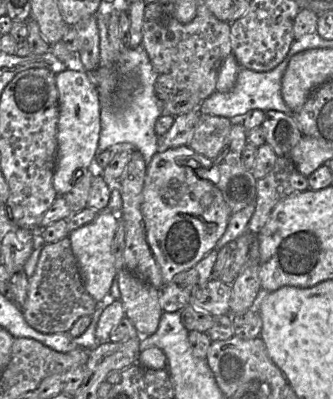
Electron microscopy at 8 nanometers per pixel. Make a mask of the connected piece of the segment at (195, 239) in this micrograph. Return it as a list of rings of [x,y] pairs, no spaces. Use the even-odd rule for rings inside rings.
[[[188,145],[160,149],[147,165],[141,211],[147,243],[159,264],[164,285],[215,249],[232,216],[216,185],[195,174],[195,169],[211,169],[213,165],[212,159],[196,153]],[[205,195],[211,196],[210,205],[203,204]]]

